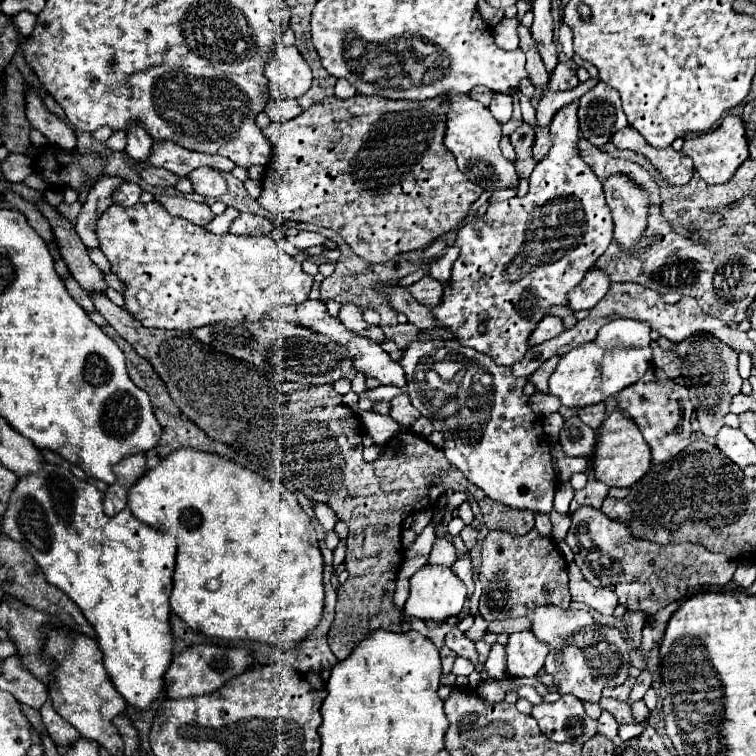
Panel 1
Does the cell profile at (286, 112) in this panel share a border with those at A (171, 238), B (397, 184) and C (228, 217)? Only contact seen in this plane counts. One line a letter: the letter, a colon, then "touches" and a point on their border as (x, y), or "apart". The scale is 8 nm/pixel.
A: apart
B: touches (287, 120)
C: apart

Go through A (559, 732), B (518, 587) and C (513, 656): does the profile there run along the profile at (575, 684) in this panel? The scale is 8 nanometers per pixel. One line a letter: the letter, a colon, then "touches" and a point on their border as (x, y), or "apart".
A: touches (573, 695)
B: touches (545, 604)
C: touches (542, 641)

